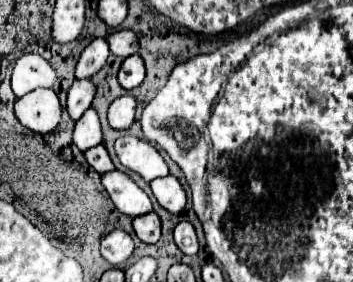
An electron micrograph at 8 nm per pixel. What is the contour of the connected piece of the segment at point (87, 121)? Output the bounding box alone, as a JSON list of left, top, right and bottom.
[74,107,102,151]

